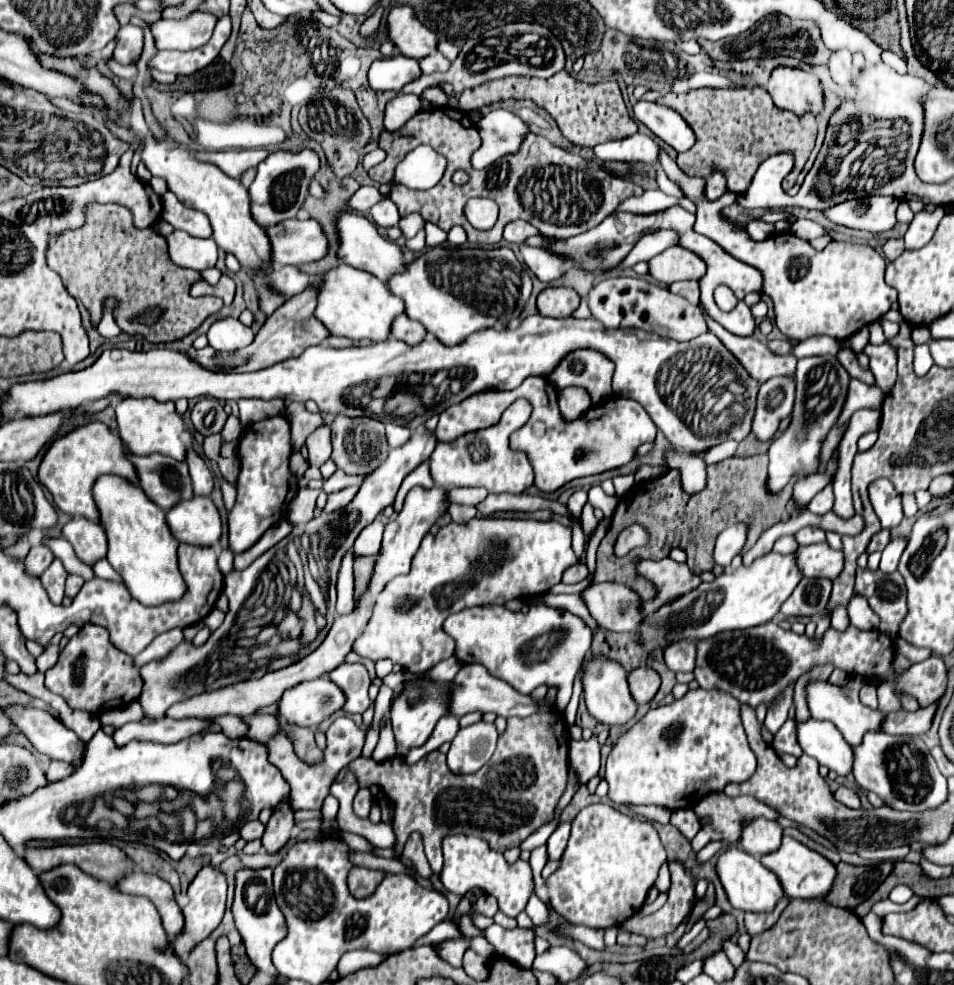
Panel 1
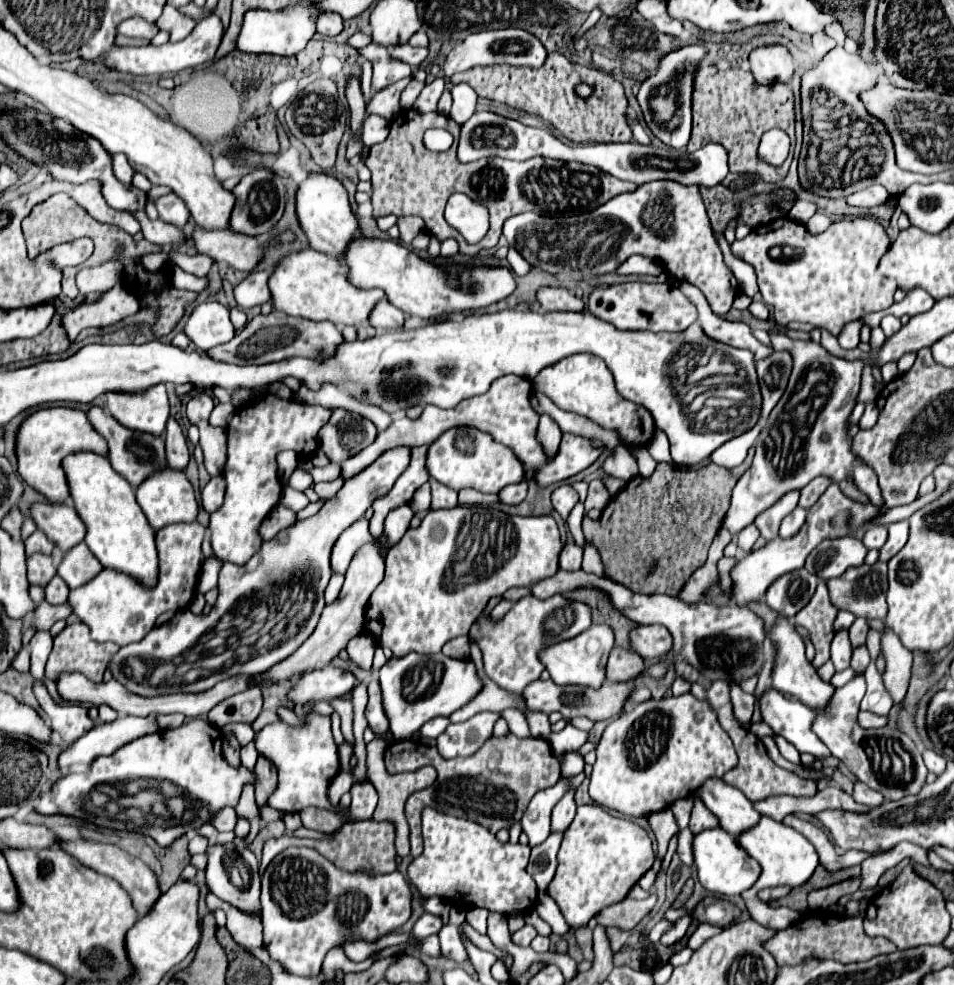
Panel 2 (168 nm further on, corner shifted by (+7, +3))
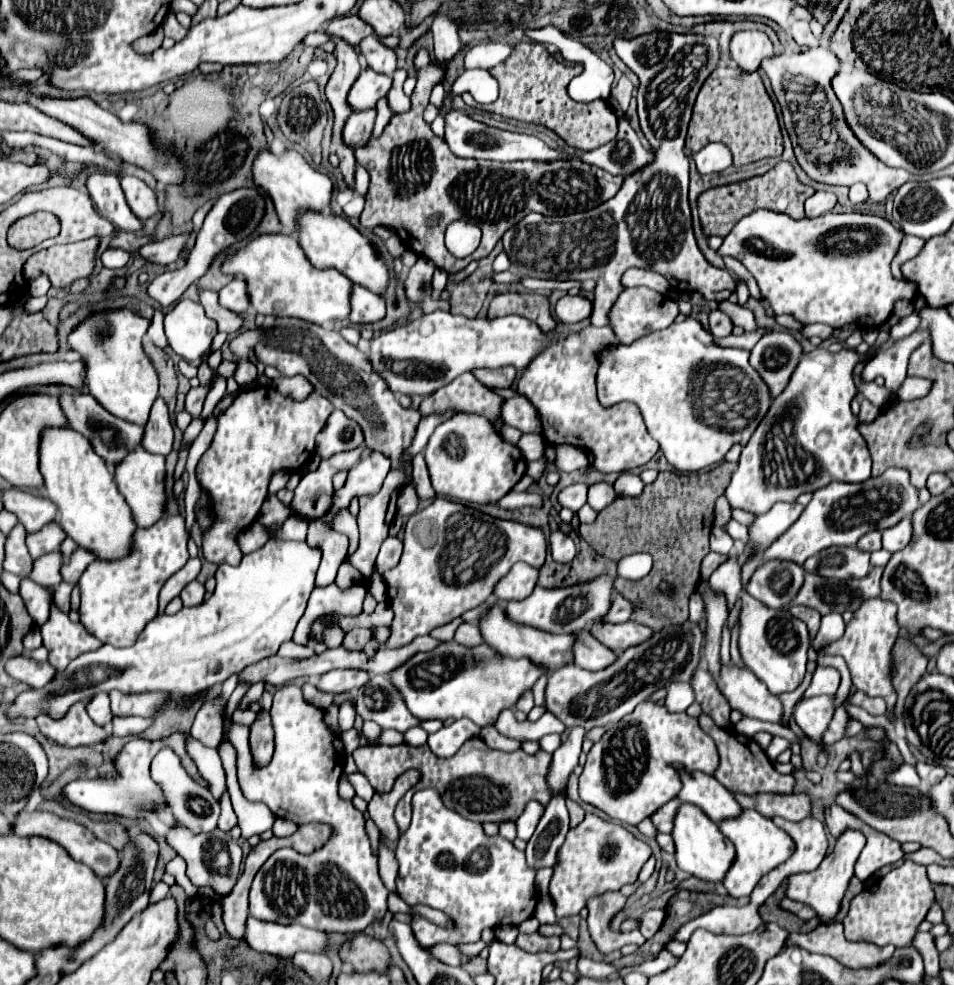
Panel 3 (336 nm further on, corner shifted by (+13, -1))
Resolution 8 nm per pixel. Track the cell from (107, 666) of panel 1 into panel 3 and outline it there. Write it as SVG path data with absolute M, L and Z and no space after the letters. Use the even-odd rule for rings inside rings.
M52 605L50 619L40 627L44 647L48 649L48 663L56 671L64 671L68 663L86 651L102 647L98 639L88 635L80 623L72 623L66 613Z

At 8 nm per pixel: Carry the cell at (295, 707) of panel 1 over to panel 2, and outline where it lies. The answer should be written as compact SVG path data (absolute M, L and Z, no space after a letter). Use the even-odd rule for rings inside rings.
M324 667L310 673L304 673L290 691L290 701L294 705L302 705L306 701L320 701L320 699L334 699L350 693L358 679L342 669Z

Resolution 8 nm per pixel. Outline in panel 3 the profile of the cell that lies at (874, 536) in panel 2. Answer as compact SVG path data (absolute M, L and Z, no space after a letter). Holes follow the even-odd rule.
M870 531L868 535L864 535L860 541L858 541L858 547L862 551L878 551L882 549L882 533L880 531Z

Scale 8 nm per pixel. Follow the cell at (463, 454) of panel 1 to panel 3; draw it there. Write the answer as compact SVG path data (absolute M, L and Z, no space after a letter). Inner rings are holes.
M454 415L440 423L424 449L436 495L470 503L496 503L526 473L526 459L520 449L504 443L490 421L480 415Z

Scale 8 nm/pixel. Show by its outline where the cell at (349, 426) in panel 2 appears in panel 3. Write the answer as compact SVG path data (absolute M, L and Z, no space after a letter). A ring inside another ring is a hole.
M336 409L328 417L326 427L316 437L316 455L320 459L328 459L336 453L350 451L362 445L364 445L364 433L360 431L360 425Z

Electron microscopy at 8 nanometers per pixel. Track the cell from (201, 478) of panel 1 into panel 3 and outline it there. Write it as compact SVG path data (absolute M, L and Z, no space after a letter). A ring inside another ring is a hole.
M156 399L152 413L150 413L150 421L144 427L144 441L142 447L148 453L158 453L158 455L168 455L172 451L172 443L174 443L174 433L172 433L172 423L170 423L170 415L168 415L168 407L164 403L164 399Z

